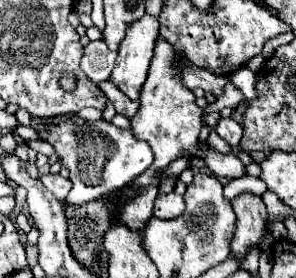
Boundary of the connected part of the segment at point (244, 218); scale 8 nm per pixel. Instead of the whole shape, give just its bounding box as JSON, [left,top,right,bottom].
[231,195,267,261]

